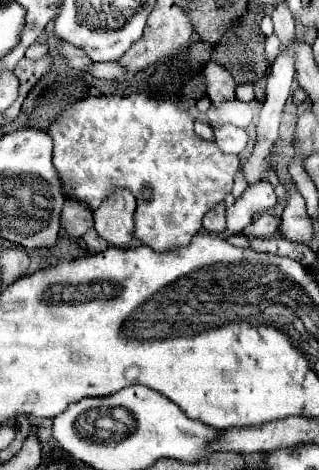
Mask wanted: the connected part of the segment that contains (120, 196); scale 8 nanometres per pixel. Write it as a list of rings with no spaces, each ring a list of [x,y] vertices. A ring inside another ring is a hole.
[[[117,190],[93,212],[95,230],[111,246],[127,248],[135,228],[135,196],[129,190]]]

